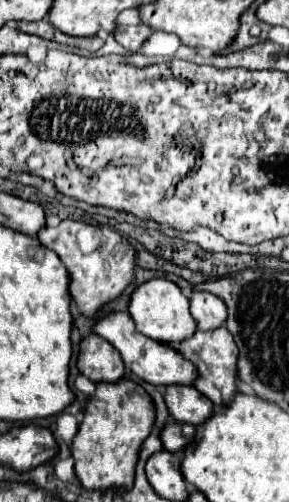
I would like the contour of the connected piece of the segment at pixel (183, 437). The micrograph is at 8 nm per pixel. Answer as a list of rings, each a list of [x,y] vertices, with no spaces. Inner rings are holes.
[[[169,422],[161,434],[163,448],[169,452],[183,452],[189,442],[195,438],[195,426],[187,426],[181,422]]]

